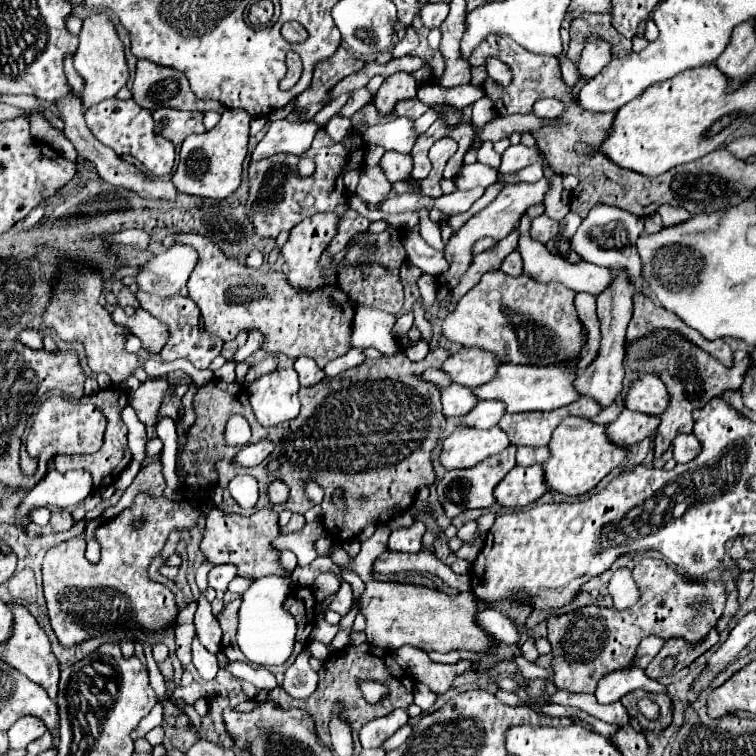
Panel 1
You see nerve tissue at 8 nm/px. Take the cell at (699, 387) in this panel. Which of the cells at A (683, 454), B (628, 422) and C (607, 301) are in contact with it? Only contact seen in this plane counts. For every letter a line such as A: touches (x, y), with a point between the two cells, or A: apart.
A: touches (680, 433)
B: touches (657, 427)
C: touches (624, 353)

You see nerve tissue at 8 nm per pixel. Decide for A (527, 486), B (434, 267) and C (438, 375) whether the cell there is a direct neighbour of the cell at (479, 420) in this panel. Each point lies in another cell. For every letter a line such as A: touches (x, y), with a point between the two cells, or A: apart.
A: apart
B: apart
C: apart

